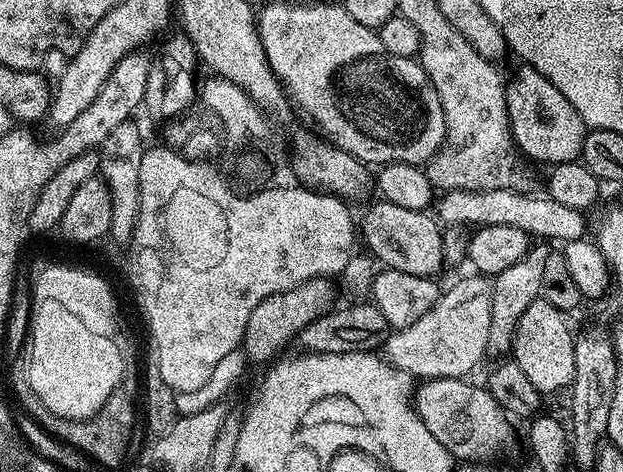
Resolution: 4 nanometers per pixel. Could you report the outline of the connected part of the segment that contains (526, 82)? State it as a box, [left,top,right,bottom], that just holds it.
[506,64,588,163]

